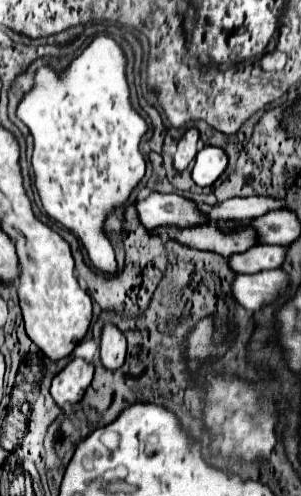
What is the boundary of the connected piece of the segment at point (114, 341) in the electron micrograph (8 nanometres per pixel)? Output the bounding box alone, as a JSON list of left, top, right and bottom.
[101,325,127,371]

